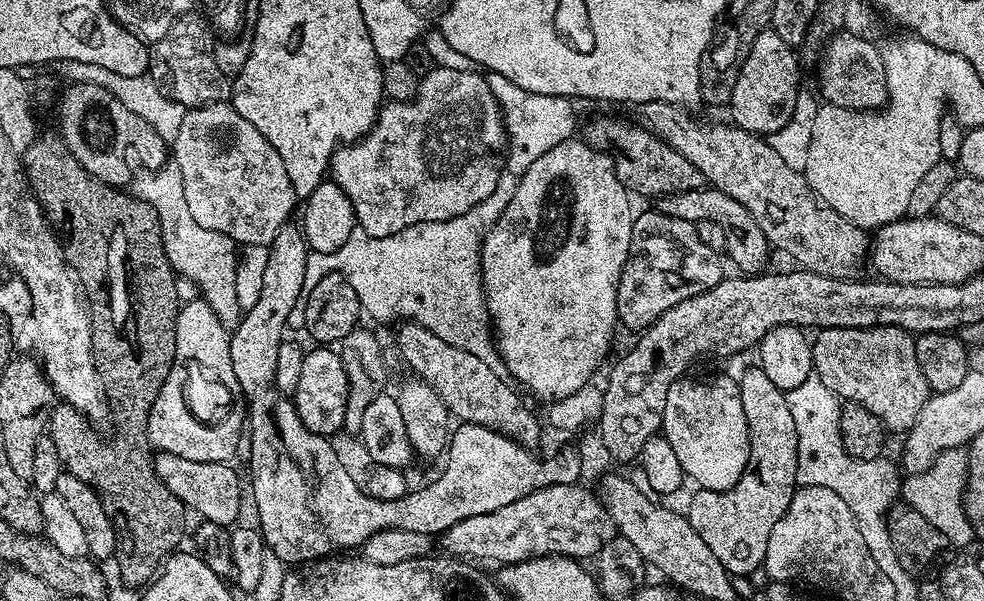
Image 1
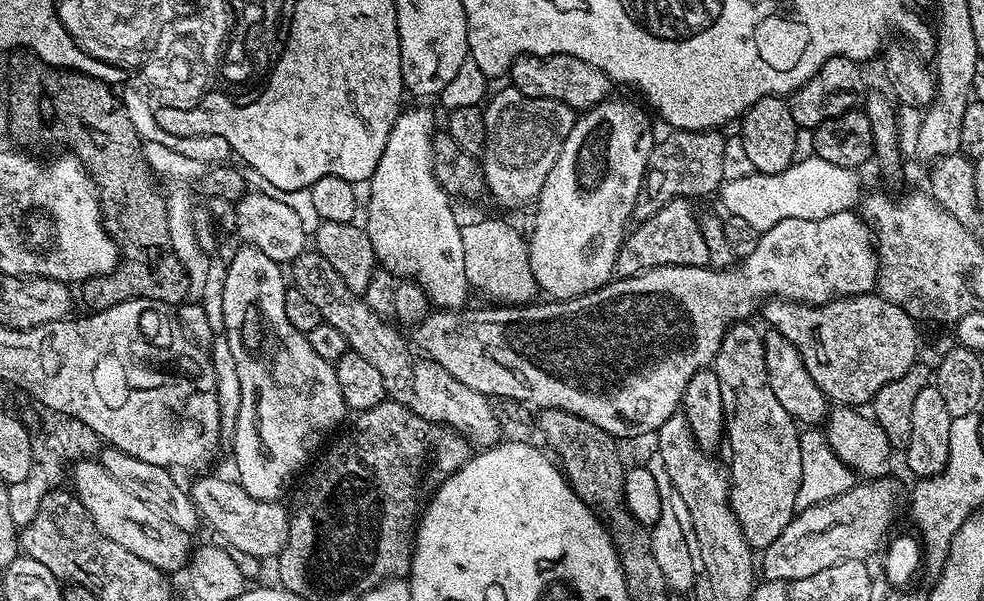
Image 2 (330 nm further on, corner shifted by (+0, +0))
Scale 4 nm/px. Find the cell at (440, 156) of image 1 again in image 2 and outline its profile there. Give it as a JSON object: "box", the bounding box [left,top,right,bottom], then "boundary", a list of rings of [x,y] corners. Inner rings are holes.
{"box":[478,86,577,208],"boundary":[[[505,86],[501,92],[493,91],[483,105],[485,118],[485,142],[478,163],[484,175],[487,195],[493,196],[504,208],[520,208],[523,204],[531,205],[539,196],[558,154],[562,150],[565,138],[577,122],[577,109],[566,106],[557,100],[547,100],[541,96],[527,96],[517,88]]]}

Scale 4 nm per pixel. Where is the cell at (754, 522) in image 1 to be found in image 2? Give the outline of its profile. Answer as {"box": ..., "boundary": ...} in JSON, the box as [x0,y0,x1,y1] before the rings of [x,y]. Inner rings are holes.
{"box":[714,322,802,550],"boundary":[[[737,322],[724,329],[724,337],[714,361],[714,371],[724,399],[726,444],[728,440],[728,448],[732,451],[728,505],[732,507],[732,514],[748,547],[763,550],[782,534],[782,530],[786,530],[798,511],[796,495],[802,482],[801,429],[792,416],[786,414],[786,409],[778,403],[778,398],[774,398],[774,390],[770,390],[770,378],[766,378],[764,337],[761,329],[756,329],[752,322]]]}

